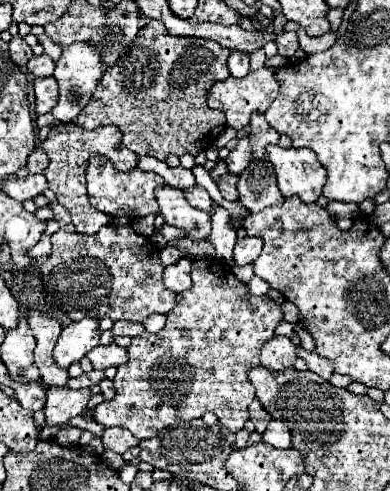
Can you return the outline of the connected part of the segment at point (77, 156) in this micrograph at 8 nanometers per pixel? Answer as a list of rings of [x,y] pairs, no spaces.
[[[60,124],[54,130],[50,130],[48,138],[40,144],[40,148],[50,158],[50,164],[44,170],[50,190],[56,194],[56,200],[70,212],[70,218],[72,218],[72,224],[76,226],[76,230],[82,234],[94,234],[102,226],[110,224],[110,216],[90,208],[88,194],[86,194],[86,166],[88,166],[88,158],[94,154],[104,154],[111,160],[114,167],[122,172],[128,172],[130,168],[136,166],[138,156],[132,150],[126,150],[119,128],[116,128],[114,124],[108,124],[108,126],[100,126],[92,132],[88,132],[88,130],[78,128],[76,124]]]

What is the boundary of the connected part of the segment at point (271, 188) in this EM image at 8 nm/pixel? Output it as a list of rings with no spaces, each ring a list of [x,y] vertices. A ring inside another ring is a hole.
[[[252,160],[246,170],[240,174],[238,180],[238,194],[240,202],[250,210],[258,212],[274,204],[282,204],[284,196],[276,186],[276,172],[270,160]]]

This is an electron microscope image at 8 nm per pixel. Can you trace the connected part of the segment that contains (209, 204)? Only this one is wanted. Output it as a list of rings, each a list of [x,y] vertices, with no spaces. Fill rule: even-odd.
[[[192,186],[186,190],[186,200],[190,204],[194,204],[194,208],[202,208],[206,212],[212,212],[214,210],[214,202],[212,198],[206,194],[206,190],[202,186]]]

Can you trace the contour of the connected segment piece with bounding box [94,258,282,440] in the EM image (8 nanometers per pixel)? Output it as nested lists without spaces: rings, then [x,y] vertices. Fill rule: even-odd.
[[[198,258],[192,262],[192,288],[178,294],[176,296],[176,308],[166,314],[168,320],[166,320],[166,326],[158,332],[158,334],[150,334],[150,332],[144,332],[142,336],[136,336],[132,338],[132,344],[128,346],[128,364],[126,366],[120,366],[118,368],[118,374],[114,378],[114,388],[116,388],[116,396],[112,400],[106,400],[102,402],[98,408],[94,408],[94,420],[102,426],[120,426],[120,428],[126,428],[130,430],[138,440],[144,440],[144,438],[152,438],[156,436],[158,430],[162,428],[168,428],[170,424],[174,424],[176,420],[194,420],[194,418],[200,418],[204,412],[214,412],[218,416],[218,422],[232,434],[236,434],[238,430],[244,428],[244,422],[248,420],[248,406],[250,402],[254,400],[254,386],[252,382],[248,380],[248,372],[260,364],[258,356],[260,356],[260,348],[266,340],[270,340],[274,336],[274,328],[282,322],[282,310],[280,310],[280,304],[274,302],[272,298],[268,296],[252,296],[248,292],[248,286],[242,284],[226,264],[222,264],[222,260],[218,258]]]

